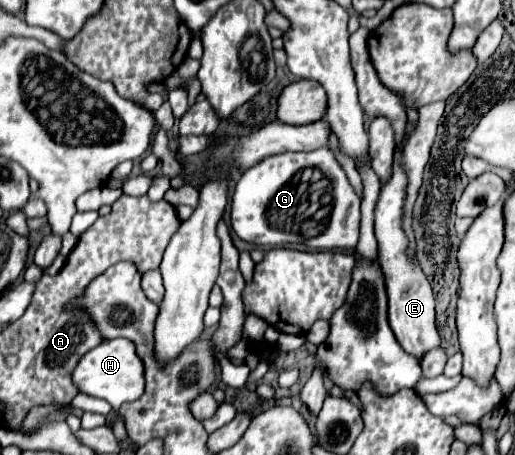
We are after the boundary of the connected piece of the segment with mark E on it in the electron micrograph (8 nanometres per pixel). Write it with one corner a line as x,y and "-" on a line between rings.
407,121
405,137
395,151
391,177
381,183
379,199
375,203
375,239
379,243
379,265
385,277
387,297
389,297
389,325
401,343
401,347
421,359
421,355
427,349
433,349
439,345
439,333
435,327
435,297
431,293
431,283
427,281
419,261
409,255
409,239
403,229
403,217
405,217
405,197
407,197
407,171
403,165
403,151
405,145
415,131
417,121

